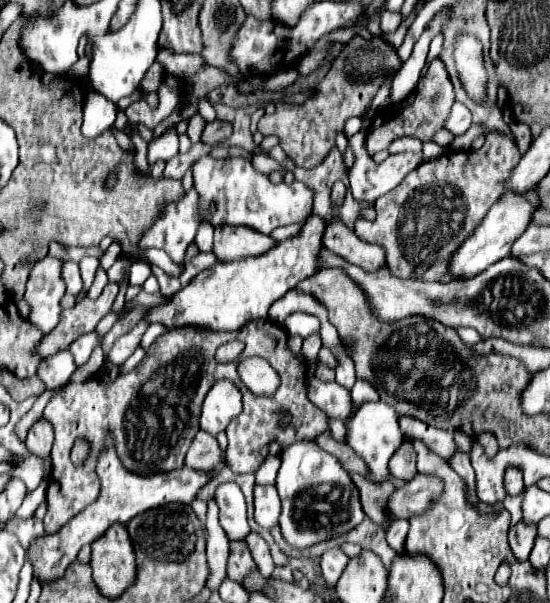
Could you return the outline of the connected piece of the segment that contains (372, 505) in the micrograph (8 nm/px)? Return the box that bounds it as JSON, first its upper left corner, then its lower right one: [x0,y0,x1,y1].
[350,474,394,528]

